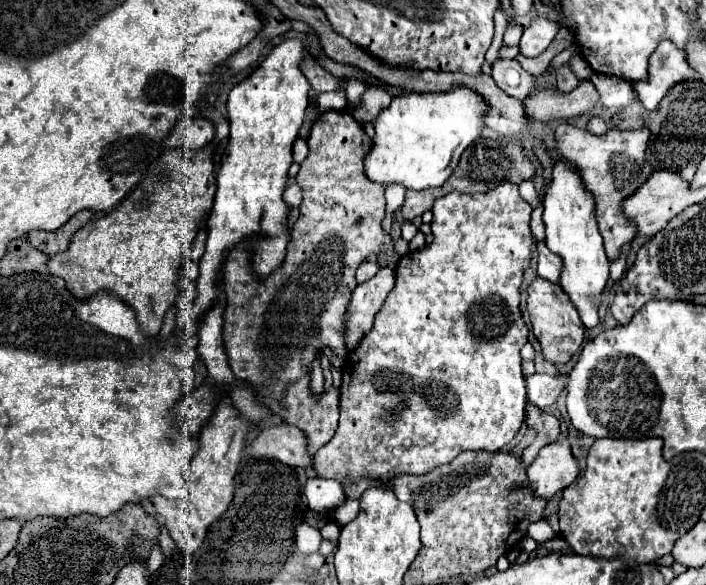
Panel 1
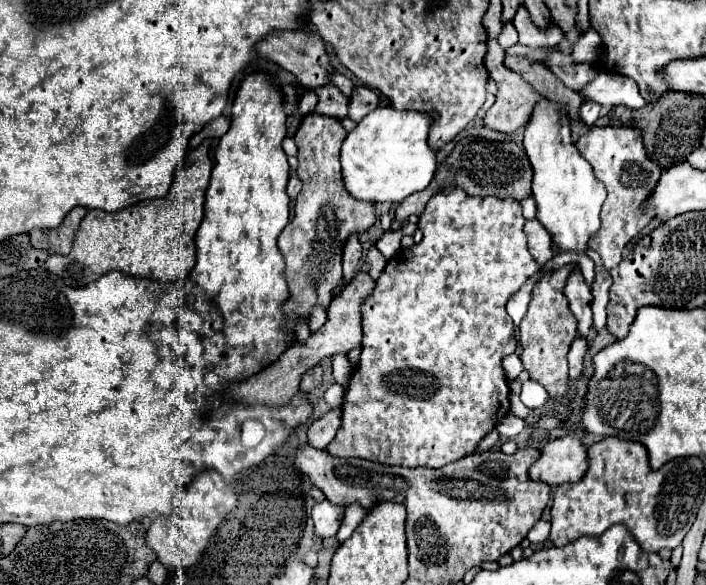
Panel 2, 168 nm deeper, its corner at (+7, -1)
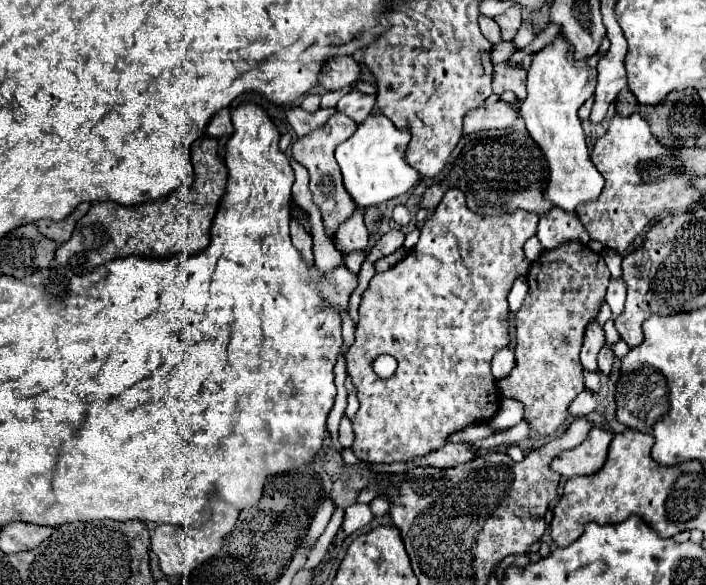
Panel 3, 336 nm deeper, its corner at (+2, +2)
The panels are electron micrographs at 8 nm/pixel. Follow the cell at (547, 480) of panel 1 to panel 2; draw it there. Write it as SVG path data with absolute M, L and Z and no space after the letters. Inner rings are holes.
M565 435L545 443L541 457L529 469L533 481L563 485L579 481L587 471L587 447L575 435Z

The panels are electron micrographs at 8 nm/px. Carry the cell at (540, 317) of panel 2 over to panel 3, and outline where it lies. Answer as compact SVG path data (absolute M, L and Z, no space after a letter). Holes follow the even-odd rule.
M578 242L562 244L554 250L546 250L538 260L532 262L530 272L526 274L528 280L528 296L520 312L516 314L516 368L504 380L498 380L504 398L516 398L524 404L526 412L524 418L530 420L532 432L530 438L540 438L552 434L564 420L570 402L584 390L582 386L582 364L580 364L580 348L584 328L598 314L598 308L604 300L610 272L604 264L604 258L592 252L588 246Z

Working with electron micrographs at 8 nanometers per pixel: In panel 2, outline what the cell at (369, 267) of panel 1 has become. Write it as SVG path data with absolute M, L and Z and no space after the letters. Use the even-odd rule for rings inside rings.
M351 235L347 241L345 241L345 247L343 247L343 275L347 279L353 279L359 271L357 271L357 265L361 261L361 255L363 255L363 249L361 249L361 243L357 239L357 235Z

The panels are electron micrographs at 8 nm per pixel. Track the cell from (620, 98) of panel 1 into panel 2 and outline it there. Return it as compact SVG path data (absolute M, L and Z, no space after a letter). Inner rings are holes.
M585 103L585 105L579 107L579 119L587 127L591 127L597 121L597 117L599 117L599 109L601 109L601 105L597 105L597 103Z

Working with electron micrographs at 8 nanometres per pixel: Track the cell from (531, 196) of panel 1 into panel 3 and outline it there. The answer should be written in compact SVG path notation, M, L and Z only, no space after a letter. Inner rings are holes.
M550 208L546 214L540 216L536 236L546 250L558 248L564 242L580 242L580 244L590 242L590 236L580 224L578 216L566 216L562 208Z

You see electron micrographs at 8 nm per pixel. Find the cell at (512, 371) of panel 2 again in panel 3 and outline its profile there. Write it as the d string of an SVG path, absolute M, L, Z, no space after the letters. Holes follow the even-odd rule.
M504 348L492 358L492 376L496 380L500 380L500 378L510 376L508 372L512 372L512 370L514 370L514 350Z

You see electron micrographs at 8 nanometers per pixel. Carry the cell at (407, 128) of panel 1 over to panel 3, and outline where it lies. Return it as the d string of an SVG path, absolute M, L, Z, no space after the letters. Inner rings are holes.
M380 112L370 114L362 124L358 124L358 130L336 148L336 160L344 176L344 186L356 206L380 206L396 196L414 190L414 186L422 180L422 174L406 162L408 144L410 132L396 128L392 120Z

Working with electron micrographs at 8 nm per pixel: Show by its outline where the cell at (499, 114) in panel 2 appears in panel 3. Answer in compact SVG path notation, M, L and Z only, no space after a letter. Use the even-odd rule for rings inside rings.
M498 100L496 104L468 112L464 120L464 134L488 130L488 128L510 128L516 122L516 118L518 118L518 110L514 108L514 104Z

